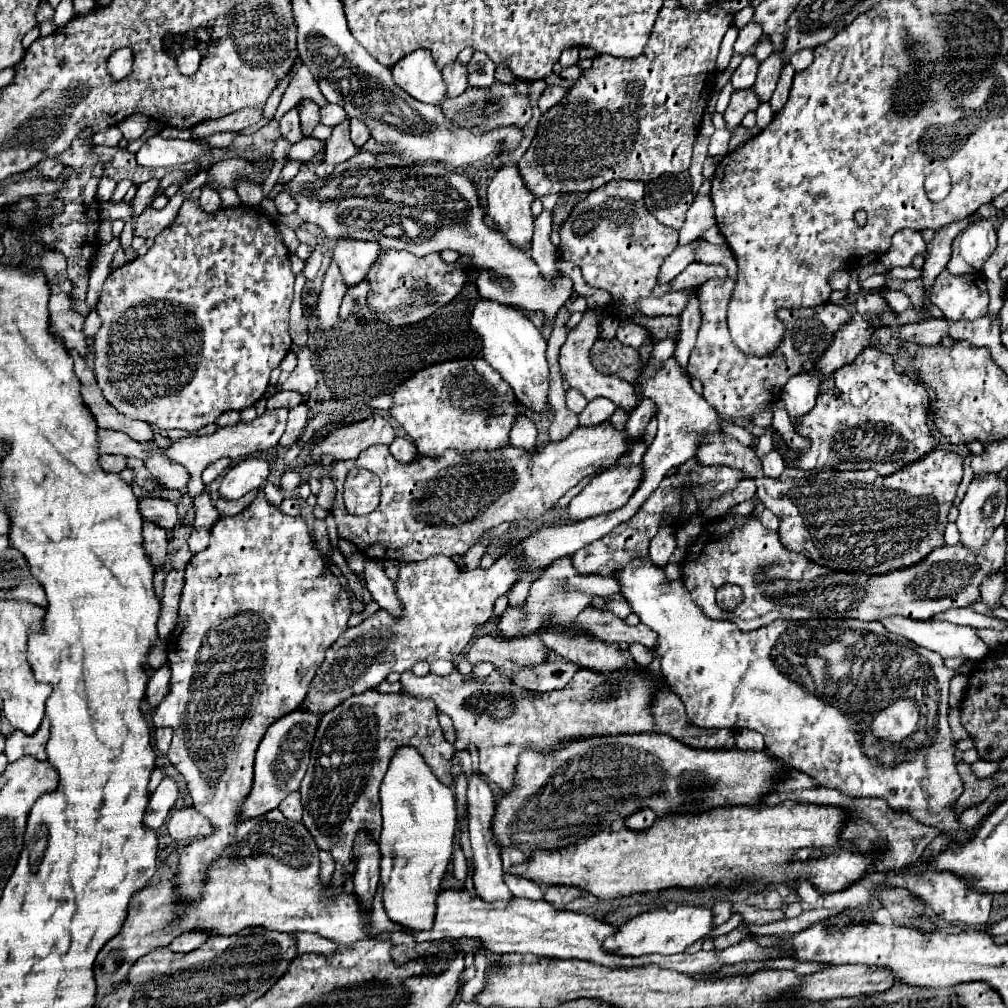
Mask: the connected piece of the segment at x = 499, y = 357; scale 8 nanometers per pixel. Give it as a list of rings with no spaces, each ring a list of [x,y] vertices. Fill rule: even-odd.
[[[480,298],[476,300],[476,310],[472,310],[470,314],[470,328],[480,336],[482,356],[512,386],[518,402],[538,412],[546,410],[548,408],[546,340],[542,338],[534,322],[512,306]]]

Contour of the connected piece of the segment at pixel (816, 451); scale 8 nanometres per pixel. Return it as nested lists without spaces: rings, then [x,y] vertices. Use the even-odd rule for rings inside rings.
[[[864,348],[862,354],[860,354],[852,364],[846,364],[846,366],[842,366],[840,370],[836,370],[836,374],[834,374],[834,388],[822,392],[822,394],[818,396],[816,406],[812,408],[812,412],[810,412],[808,416],[804,416],[802,422],[798,424],[798,434],[810,438],[810,440],[812,440],[812,448],[810,448],[804,456],[798,456],[798,462],[796,462],[796,464],[790,464],[790,466],[804,468],[804,470],[868,470],[868,468],[872,468],[872,470],[876,470],[880,476],[894,474],[894,472],[898,472],[898,470],[902,470],[902,468],[914,464],[916,460],[924,458],[926,454],[930,454],[930,452],[936,448],[936,436],[934,436],[932,426],[930,426],[928,408],[930,408],[930,394],[928,394],[928,390],[926,390],[924,386],[920,386],[920,384],[914,384],[904,372],[902,372],[902,374],[896,372],[896,370],[894,370],[894,358],[892,358],[890,354],[886,354],[886,352],[878,350],[878,348]]]

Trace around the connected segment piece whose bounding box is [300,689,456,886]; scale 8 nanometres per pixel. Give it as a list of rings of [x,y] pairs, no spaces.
[[[374,689],[351,696],[322,716],[300,794],[304,826],[316,840],[318,848],[330,850],[336,860],[336,872],[332,876],[334,886],[342,886],[346,874],[352,874],[354,870],[350,868],[350,848],[358,828],[370,828],[374,838],[380,836],[382,816],[378,788],[396,748],[404,744],[414,746],[436,778],[444,784],[452,784],[448,770],[456,748],[444,738],[436,714],[438,710],[430,704],[430,699],[378,694]]]

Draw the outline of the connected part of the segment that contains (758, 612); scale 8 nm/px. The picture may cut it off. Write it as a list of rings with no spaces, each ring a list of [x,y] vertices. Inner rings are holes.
[[[722,516],[704,526],[710,528],[704,528],[696,542],[686,550],[682,580],[692,600],[708,618],[730,620],[742,632],[762,628],[780,618],[856,618],[870,622],[902,616],[928,620],[936,612],[964,608],[978,600],[978,584],[982,582],[982,576],[1004,566],[1006,556],[1006,524],[1000,524],[994,536],[986,542],[986,552],[978,552],[978,556],[956,544],[934,548],[918,564],[886,574],[836,572],[786,548],[776,530],[766,530],[760,520],[752,516]],[[728,582],[738,584],[744,590],[744,600],[734,612],[722,612],[714,602],[716,590]]]

